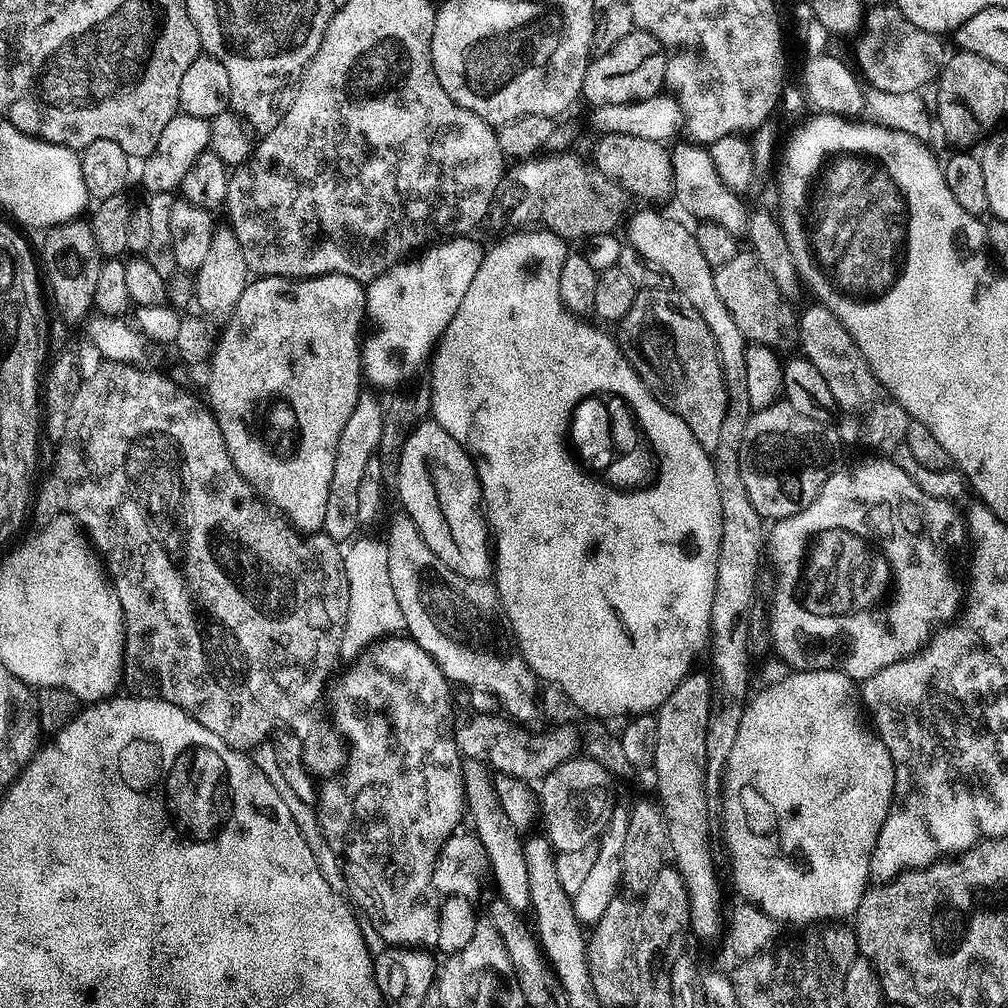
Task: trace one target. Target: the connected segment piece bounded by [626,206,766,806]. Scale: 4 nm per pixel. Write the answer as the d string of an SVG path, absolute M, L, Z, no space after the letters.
M640 206L631 216L632 213L626 220L627 247L638 250L642 258L667 274L672 288L684 296L686 302L698 310L698 314L702 314L702 322L710 326L710 334L714 334L716 339L720 365L724 371L724 385L728 387L726 418L722 421L718 446L712 456L714 474L718 478L718 498L722 498L722 534L708 627L714 679L710 718L706 722L706 798L709 805L716 806L722 800L724 767L730 758L730 749L734 747L744 708L750 699L748 647L752 644L752 607L756 604L756 579L760 576L760 560L762 564L762 553L766 548L766 521L758 514L758 510L754 510L750 494L746 494L740 469L742 434L746 434L746 422L750 422L754 411L750 406L750 397L746 395L746 341L738 326L734 326L730 310L726 310L722 297L718 295L718 286L714 286L715 271L702 255L695 231L691 227L687 228L680 220L663 216L660 210L652 206Z

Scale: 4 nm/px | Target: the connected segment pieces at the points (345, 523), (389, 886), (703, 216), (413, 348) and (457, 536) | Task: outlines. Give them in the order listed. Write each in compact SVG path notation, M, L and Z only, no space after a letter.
M368 390L361 391L354 406L354 414L350 414L346 421L342 438L338 438L338 450L334 454L334 475L330 478L330 494L326 494L326 518L322 532L337 542L351 541L362 527L358 514L358 486L362 482L366 462L370 462L372 455L379 449L384 421L384 408L371 394Z
M404 634L369 644L353 660L344 681L330 688L330 720L346 745L346 763L340 780L328 778L319 785L314 803L317 822L340 858L351 903L368 915L367 923L382 934L385 945L432 946L438 938L440 913L440 900L432 885L434 866L442 846L466 816L464 760L452 724L453 689L435 658Z
M683 142L671 149L672 177L674 178L674 200L680 203L697 221L709 220L737 238L748 231L750 208L743 204L741 193L732 192L722 178L718 178L718 170L714 170L714 162L710 158L707 147L702 144Z
M471 235L445 238L431 246L425 247L419 254L405 259L390 270L376 277L366 288L366 320L373 324L372 333L365 335L360 349L362 376L365 381L376 388L396 388L407 380L412 380L420 372L420 367L429 363L440 336L450 326L450 318L458 314L458 306L462 306L462 297L470 290L470 282L474 282L474 274L478 274L478 266L482 266L485 245L472 240Z
M423 420L406 440L406 446L400 455L400 465L396 475L395 495L400 495L400 504L403 511L418 526L426 546L450 566L462 578L467 580L488 580L494 572L494 552L490 547L490 529L486 513L482 507L480 494L480 479L476 473L476 464L472 456L456 439L435 420Z

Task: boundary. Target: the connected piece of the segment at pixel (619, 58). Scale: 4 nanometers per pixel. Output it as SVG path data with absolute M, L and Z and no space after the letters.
M634 30L630 34L626 34L626 38L622 38L622 42L618 42L618 46L614 46L614 50L589 59L586 78L582 78L583 99L585 101L588 99L589 105L595 106L597 104L629 104L659 96L664 88L667 61L668 56L658 42L658 38L654 38L649 32Z

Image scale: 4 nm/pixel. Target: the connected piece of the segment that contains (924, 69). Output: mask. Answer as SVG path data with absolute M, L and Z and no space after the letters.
M896 7L876 8L873 12L871 9L858 39L858 70L871 87L886 90L890 94L910 94L939 81L946 59L944 44L940 41L943 39L937 33L918 30L918 26L914 26L914 22L910 22L910 18L903 16Z

